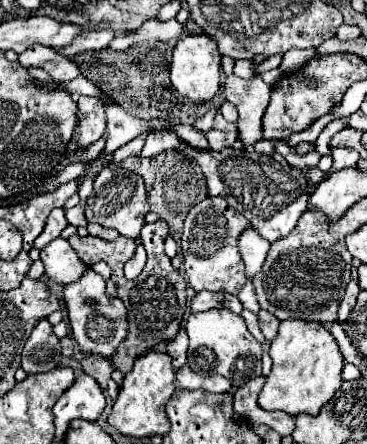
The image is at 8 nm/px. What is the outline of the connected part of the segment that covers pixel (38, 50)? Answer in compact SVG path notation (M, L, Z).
M42 45L26 49L18 57L18 61L22 63L22 67L36 65L36 67L44 69L54 81L72 81L80 75L78 67L68 57L62 57L54 49L48 49L48 47L42 47Z

